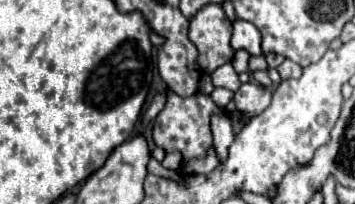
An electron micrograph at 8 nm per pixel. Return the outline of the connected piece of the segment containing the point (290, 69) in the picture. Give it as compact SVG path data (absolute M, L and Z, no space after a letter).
M286 59L286 61L278 67L278 73L280 73L280 77L282 77L282 79L292 79L292 77L300 77L302 67L300 67L298 63L294 63L294 61Z

